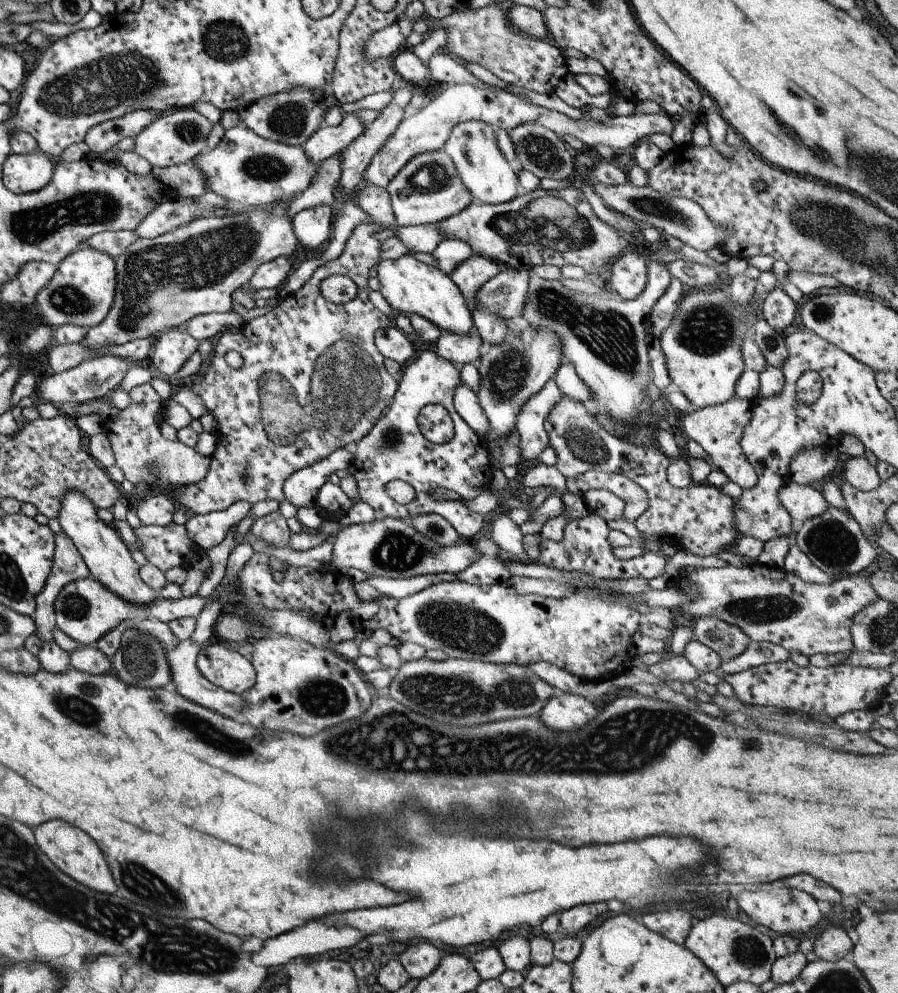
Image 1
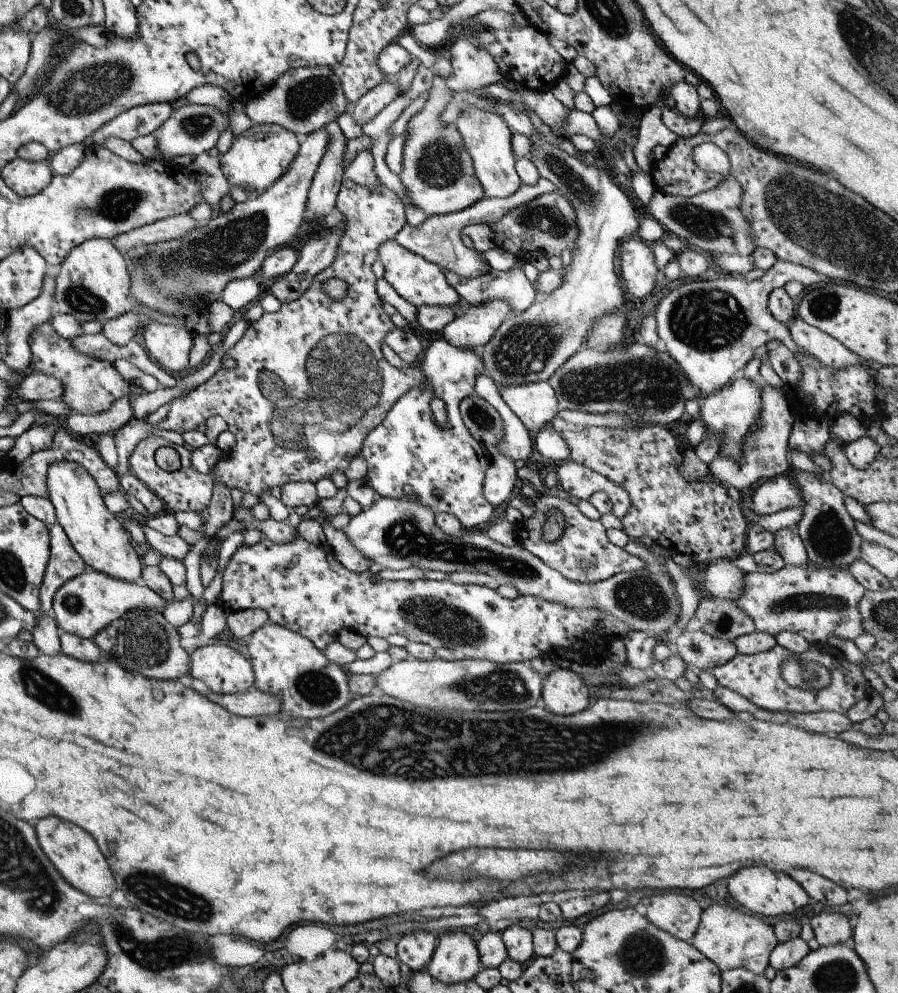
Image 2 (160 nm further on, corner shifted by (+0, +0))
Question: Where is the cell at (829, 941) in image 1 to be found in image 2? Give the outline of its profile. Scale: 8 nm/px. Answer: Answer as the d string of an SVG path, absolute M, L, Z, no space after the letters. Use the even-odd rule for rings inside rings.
M819 912L809 920L814 938L821 947L849 943L852 930L849 928L849 912Z

